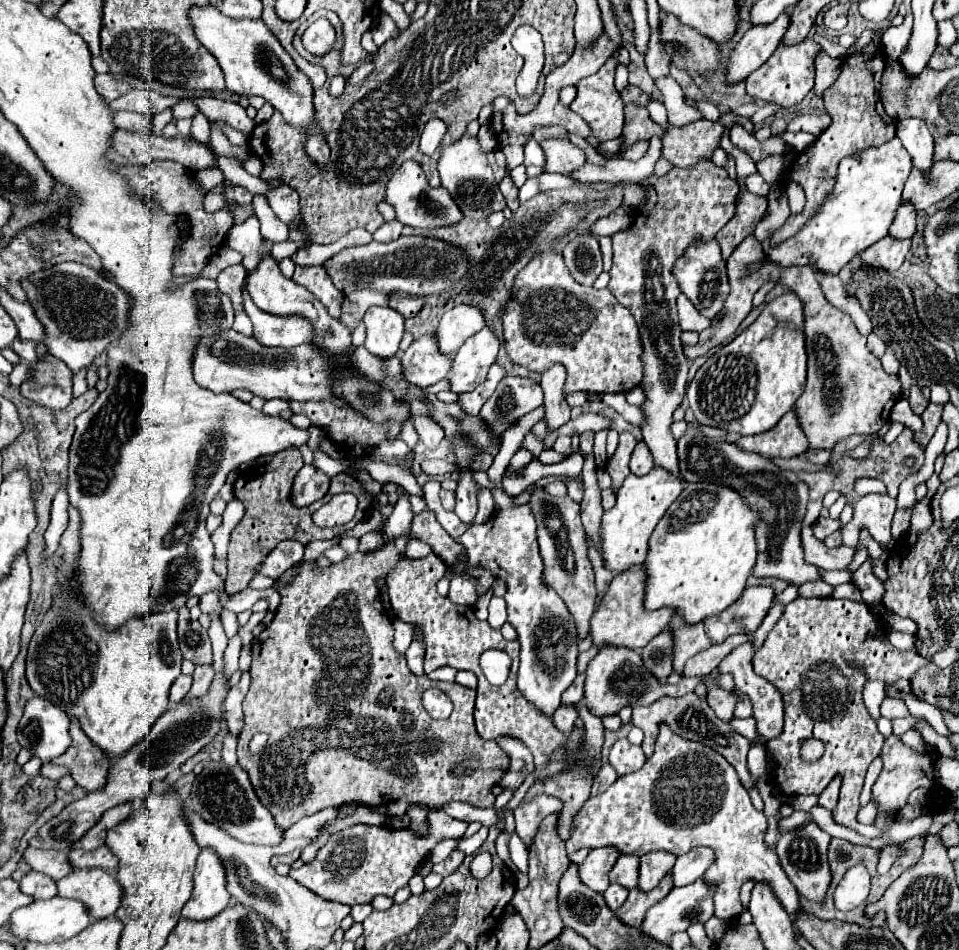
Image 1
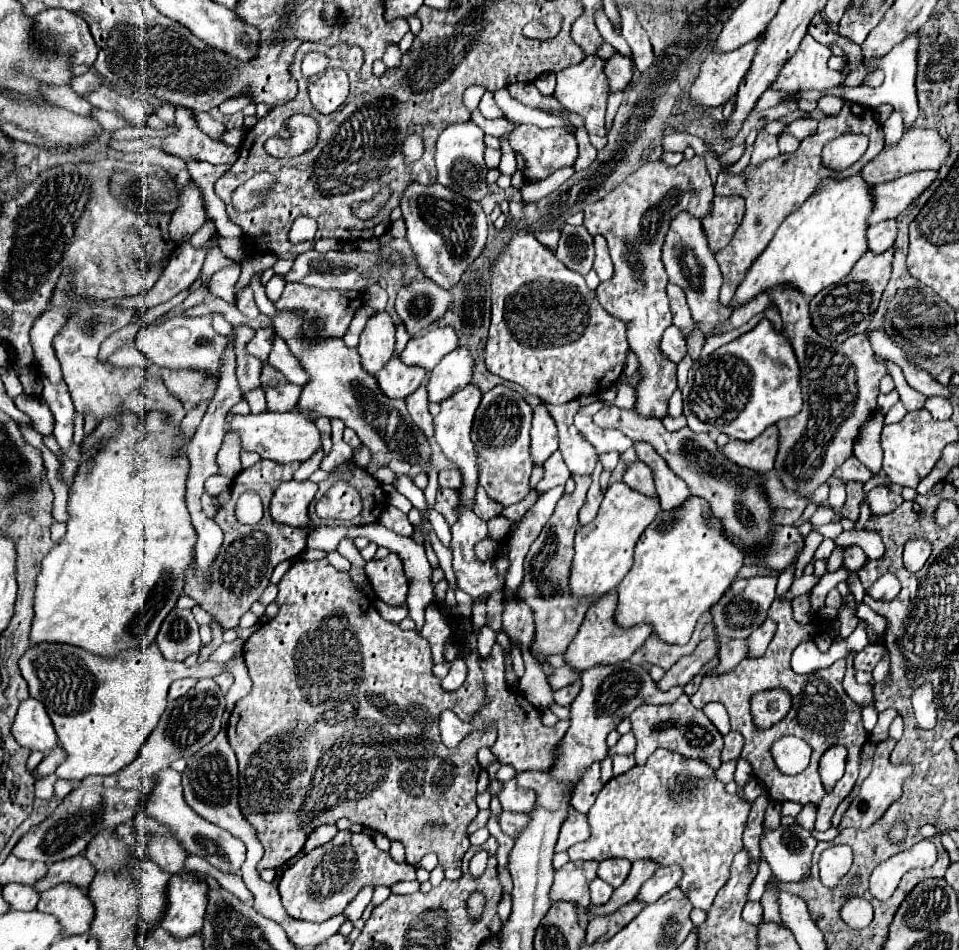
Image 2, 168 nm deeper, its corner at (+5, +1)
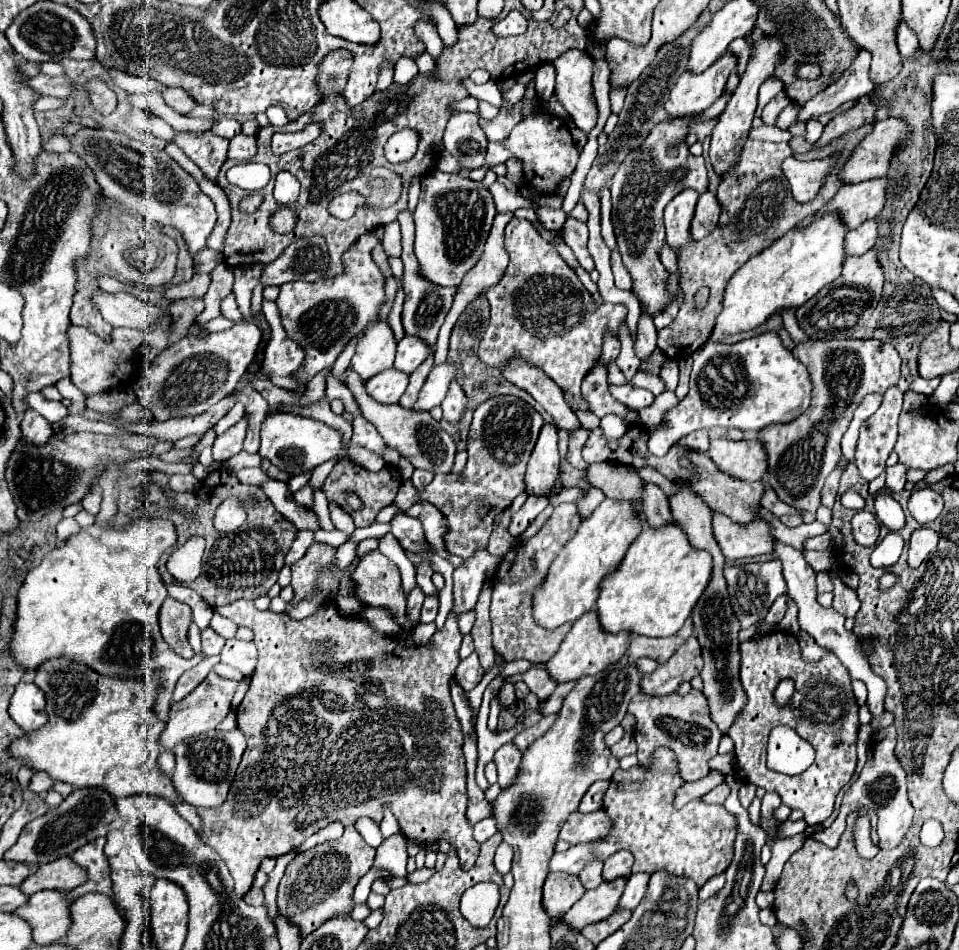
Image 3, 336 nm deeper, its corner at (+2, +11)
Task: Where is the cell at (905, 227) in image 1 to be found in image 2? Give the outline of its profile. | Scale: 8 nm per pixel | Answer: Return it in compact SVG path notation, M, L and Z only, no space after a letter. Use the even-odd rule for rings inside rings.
M895 220L881 222L881 224L871 226L867 230L867 246L875 254L885 252L885 250L889 250L893 246L895 236L897 236L897 222Z

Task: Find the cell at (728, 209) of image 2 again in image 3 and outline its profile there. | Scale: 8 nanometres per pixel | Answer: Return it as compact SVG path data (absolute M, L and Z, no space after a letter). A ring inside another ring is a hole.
M704 192L698 200L696 214L692 220L692 240L708 236L716 228L718 220L720 220L720 200L716 198L714 192Z

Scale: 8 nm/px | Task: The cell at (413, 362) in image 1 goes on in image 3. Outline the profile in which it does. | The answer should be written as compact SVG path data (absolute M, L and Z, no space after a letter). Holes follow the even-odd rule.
M392 366L392 368L376 374L376 378L370 378L366 382L366 390L378 402L392 404L392 402L398 402L400 396L404 394L404 390L408 386L408 378L410 378L408 374L400 374L400 370L396 370Z

